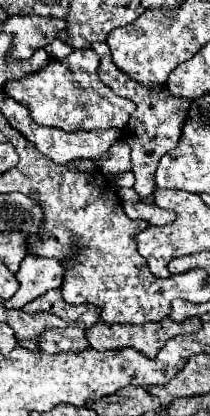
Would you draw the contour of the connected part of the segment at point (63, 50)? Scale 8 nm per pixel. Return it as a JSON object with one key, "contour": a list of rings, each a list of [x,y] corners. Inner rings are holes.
{"contour":[[[55,39],[51,45],[45,47],[45,51],[47,51],[47,55],[51,59],[63,59],[63,57],[67,57],[73,51],[73,47],[69,47],[63,39]]]}

